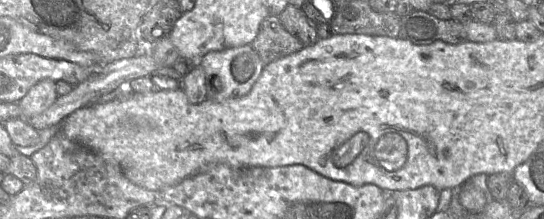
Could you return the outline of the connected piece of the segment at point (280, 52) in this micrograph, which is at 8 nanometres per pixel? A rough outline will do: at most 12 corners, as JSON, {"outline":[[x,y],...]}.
{"outline":[[277,16],[251,43],[264,65],[303,49]]}

